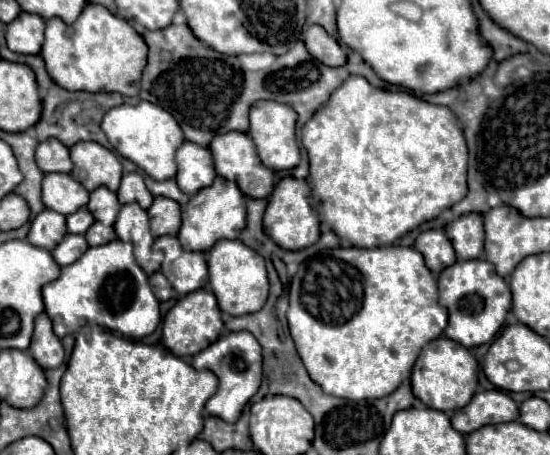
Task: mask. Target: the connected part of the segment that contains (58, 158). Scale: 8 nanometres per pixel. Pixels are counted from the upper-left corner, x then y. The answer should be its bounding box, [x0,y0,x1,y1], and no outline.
[35,138,73,172]

